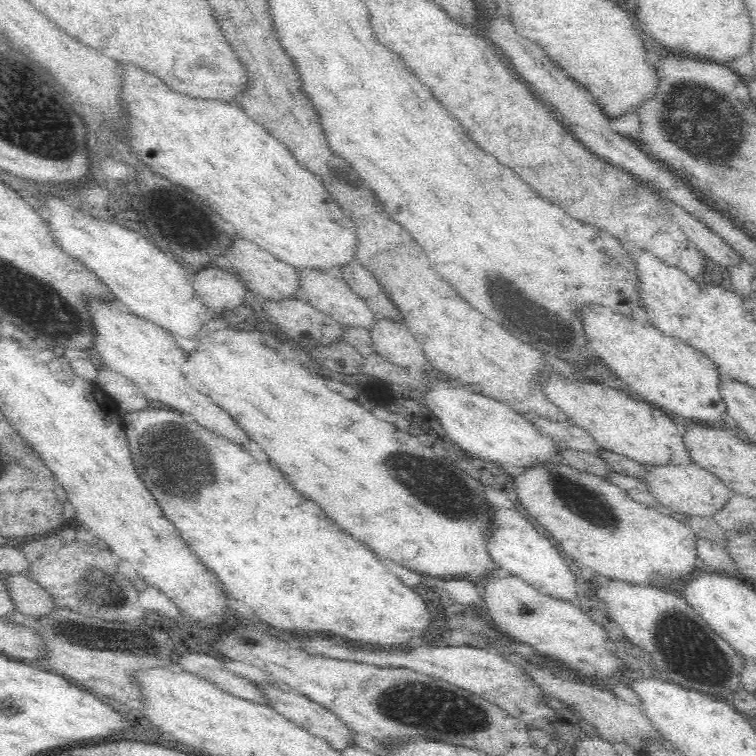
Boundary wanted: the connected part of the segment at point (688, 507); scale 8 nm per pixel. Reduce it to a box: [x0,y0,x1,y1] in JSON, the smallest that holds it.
[646,464,738,517]

